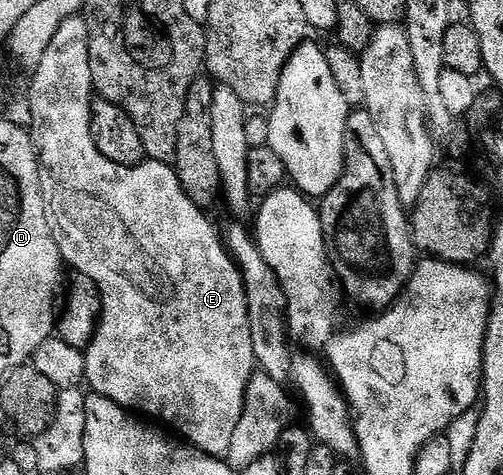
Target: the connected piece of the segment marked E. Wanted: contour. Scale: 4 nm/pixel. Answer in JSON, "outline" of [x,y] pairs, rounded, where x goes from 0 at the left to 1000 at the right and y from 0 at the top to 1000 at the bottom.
{"outline":[[[153,34],[131,42],[131,51],[115,59],[115,76],[99,84],[99,101],[91,101],[91,118],[83,118],[83,135],[76,135],[62,164],[64,183],[56,189],[56,240],[64,246],[60,280],[72,303],[72,322],[80,326],[82,352],[91,360],[93,389],[99,394],[99,451],[107,461],[107,484],[119,512],[119,541],[133,558],[137,552],[145,560],[141,566],[149,575],[179,581],[179,589],[187,589],[199,617],[199,678],[191,686],[183,722],[165,739],[173,811],[183,811],[181,819],[189,827],[227,842],[256,867],[276,867],[328,899],[344,897],[334,901],[348,907],[374,937],[390,939],[402,952],[423,960],[451,958],[465,901],[481,878],[491,811],[513,779],[505,749],[505,716],[497,716],[497,665],[485,583],[477,579],[475,560],[461,549],[461,537],[455,535],[439,495],[437,501],[429,495],[429,484],[414,461],[416,453],[390,434],[386,421],[378,421],[378,413],[370,413],[348,356],[336,343],[288,337],[274,349],[247,352],[203,328],[203,320],[195,320],[183,293],[187,183],[179,152],[175,44],[167,36]]]}

